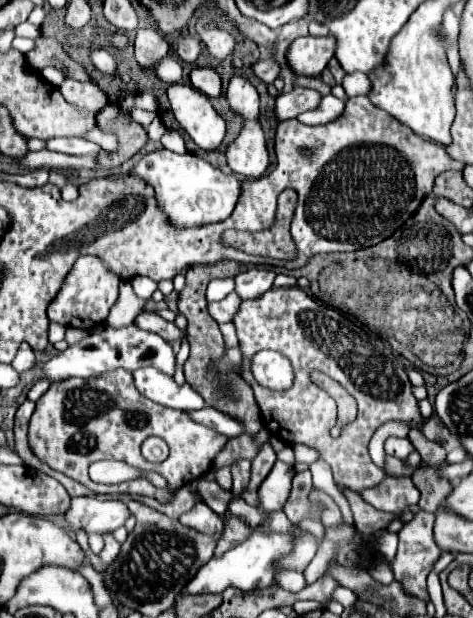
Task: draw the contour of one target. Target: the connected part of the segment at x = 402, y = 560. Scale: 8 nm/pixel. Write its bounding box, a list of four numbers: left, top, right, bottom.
[391,511,441,601]

